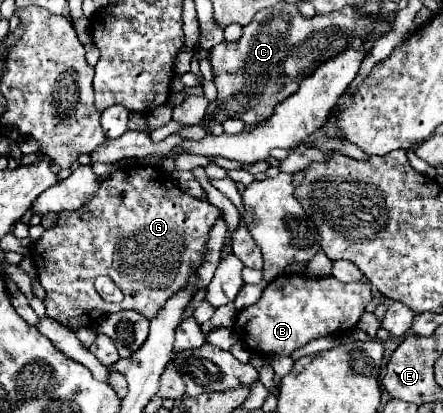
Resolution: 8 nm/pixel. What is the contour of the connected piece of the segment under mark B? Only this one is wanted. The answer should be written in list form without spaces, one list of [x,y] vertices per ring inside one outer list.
[[[279,275],[277,279],[273,279],[269,283],[269,287],[263,289],[261,299],[255,305],[249,305],[239,313],[237,325],[239,325],[239,333],[243,333],[243,341],[247,345],[253,345],[255,351],[291,355],[295,349],[309,343],[311,339],[341,333],[341,331],[355,327],[355,323],[363,315],[365,305],[369,301],[371,301],[371,287],[365,279],[359,283],[341,283],[335,277],[313,279],[313,277],[305,277],[305,275]]]

